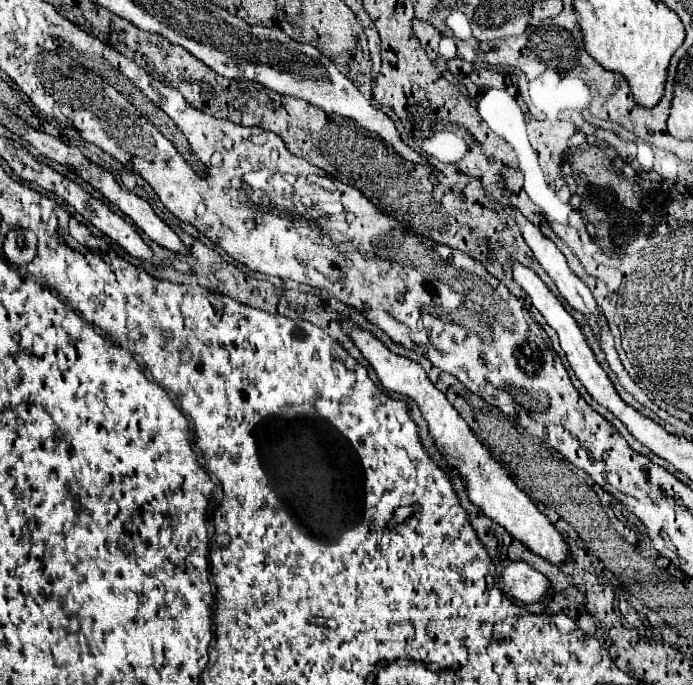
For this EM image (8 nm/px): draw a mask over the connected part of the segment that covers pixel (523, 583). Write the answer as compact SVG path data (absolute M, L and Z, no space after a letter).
M511 562L505 572L503 580L507 584L507 594L519 602L519 604L535 604L535 602L547 602L547 590L549 582L545 576L541 576L535 568L531 568L525 562Z

